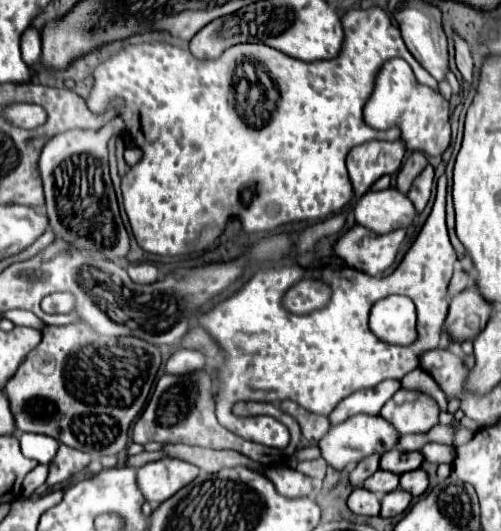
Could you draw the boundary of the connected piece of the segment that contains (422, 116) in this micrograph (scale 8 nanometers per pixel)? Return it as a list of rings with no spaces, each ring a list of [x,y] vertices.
[[[401,58],[391,59],[382,66],[374,90],[363,108],[363,118],[371,128],[377,130],[389,130],[397,126],[407,152],[421,150],[429,156],[437,156],[443,154],[451,142],[449,104],[439,92],[415,82],[411,67]]]

